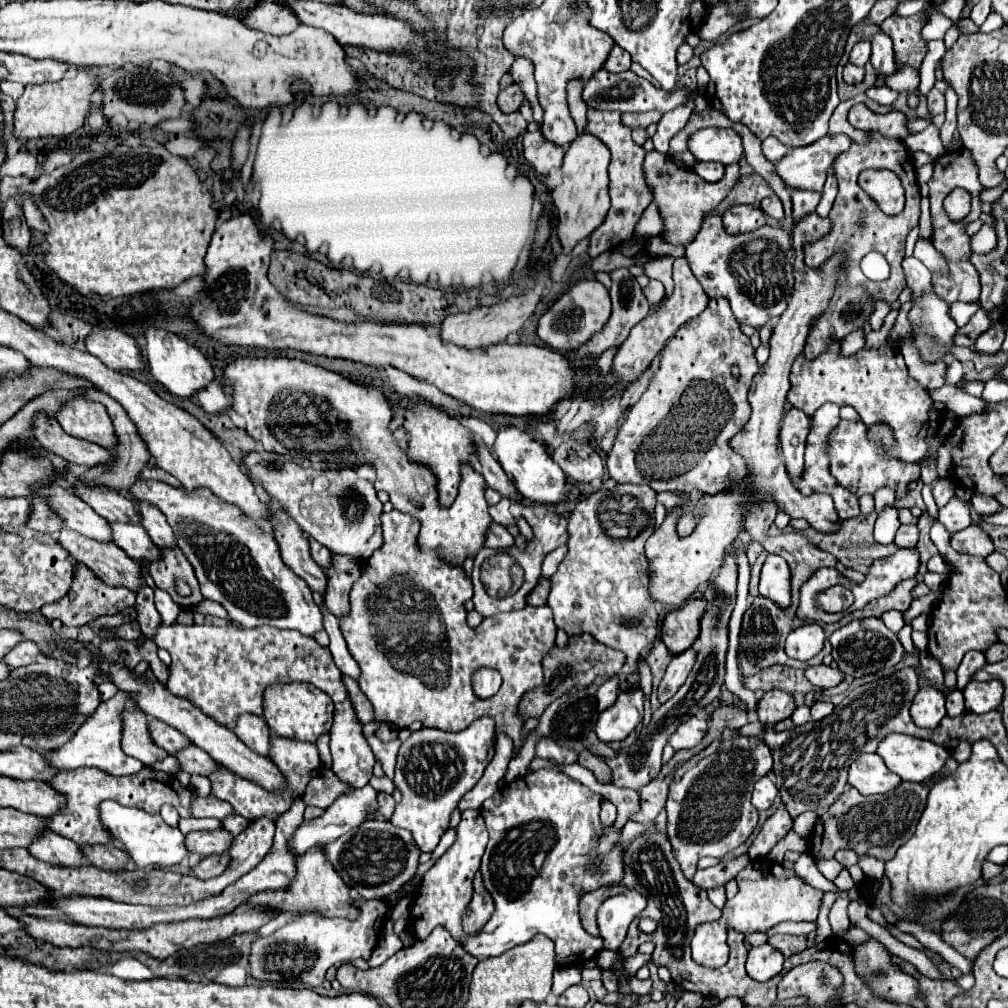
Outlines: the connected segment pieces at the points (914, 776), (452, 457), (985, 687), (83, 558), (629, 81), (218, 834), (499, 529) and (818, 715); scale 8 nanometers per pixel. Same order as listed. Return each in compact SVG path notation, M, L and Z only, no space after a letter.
M892 733L890 737L884 737L876 753L884 759L892 773L900 775L904 781L916 783L938 773L944 761L950 757L950 751L942 745L904 733Z
M414 399L414 407L408 409L406 413L406 421L404 421L404 429L410 433L410 443L408 443L408 457L428 465L434 475L438 477L438 495L440 495L440 503L452 503L456 493L458 493L458 483L460 483L460 463L468 461L468 453L474 449L472 443L472 433L460 425L458 417L448 415L442 409L432 407L430 403L426 403L424 399Z
M970 681L964 687L964 699L966 699L966 711L970 713L988 713L1000 707L1004 685L1000 681Z
M70 529L60 531L62 547L92 573L102 579L106 585L124 585L130 591L138 591L144 577L140 575L140 565L132 561L120 547L114 543L92 541L80 533L72 533Z
M606 69L596 71L588 83L584 85L582 91L582 99L586 103L588 109L600 109L600 111L620 111L620 113L644 113L644 111L652 111L658 109L660 113L672 111L676 105L686 103L690 91L682 89L682 91L664 91L664 89L656 89L650 81L634 75L632 71L622 71L622 73L610 73Z
M224 829L192 831L186 835L186 841L184 841L184 845L188 845L188 851L198 855L224 853L230 849L230 843L232 843L232 835L226 833Z
M492 523L492 529L488 529L488 537L484 539L484 547L492 549L508 549L514 545L514 537L506 531L506 527Z
M816 701L816 703L812 705L812 719L814 719L814 721L820 721L820 719L828 717L832 711L834 711L834 705L832 705L832 703Z

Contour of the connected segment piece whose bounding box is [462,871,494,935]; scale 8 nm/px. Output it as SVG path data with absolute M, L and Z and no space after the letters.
M480 871L474 877L474 895L472 901L468 905L468 911L464 911L462 915L462 927L468 935L474 935L482 929L482 925L490 919L494 911L494 901L492 895L486 891L484 883L482 883L482 875Z

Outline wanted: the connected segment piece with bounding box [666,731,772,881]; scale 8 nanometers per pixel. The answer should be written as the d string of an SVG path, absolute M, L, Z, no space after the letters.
M736 731L726 733L720 749L698 761L684 777L670 785L668 839L682 873L692 881L696 863L704 855L724 857L742 845L758 823L758 811L750 803L754 783L772 771L772 753L760 737L742 737Z

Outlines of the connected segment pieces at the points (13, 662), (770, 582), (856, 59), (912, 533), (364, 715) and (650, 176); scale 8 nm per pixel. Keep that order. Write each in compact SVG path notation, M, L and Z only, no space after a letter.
M20 641L12 651L8 651L8 655L4 655L2 661L10 669L16 669L16 667L24 667L24 665L34 663L36 657L38 657L38 647L30 641Z
M770 555L762 567L760 577L760 595L774 601L780 609L788 609L792 605L790 595L790 569L782 557Z
M858 41L850 53L850 61L858 67L864 67L870 59L870 41Z
M902 525L896 533L894 543L898 547L916 547L918 543L918 527L916 525Z
M344 675L344 685L346 685L346 689L348 689L348 697L350 697L350 701L352 701L352 707L356 709L356 717L358 717L362 723L374 721L372 705L370 705L370 701L364 697L364 693L360 693L358 681L354 681L352 677Z
M658 151L646 153L644 171L646 171L646 181L652 187L654 201L660 205L660 215L662 215L664 225L666 225L664 239L668 243L672 243L672 245L690 243L694 239L694 235L698 233L704 215L708 211L712 211L730 193L736 179L740 177L738 165L728 165L726 173L724 173L724 177L720 181L708 183L702 177L698 177L692 169L678 169L676 163L668 155L662 155Z

